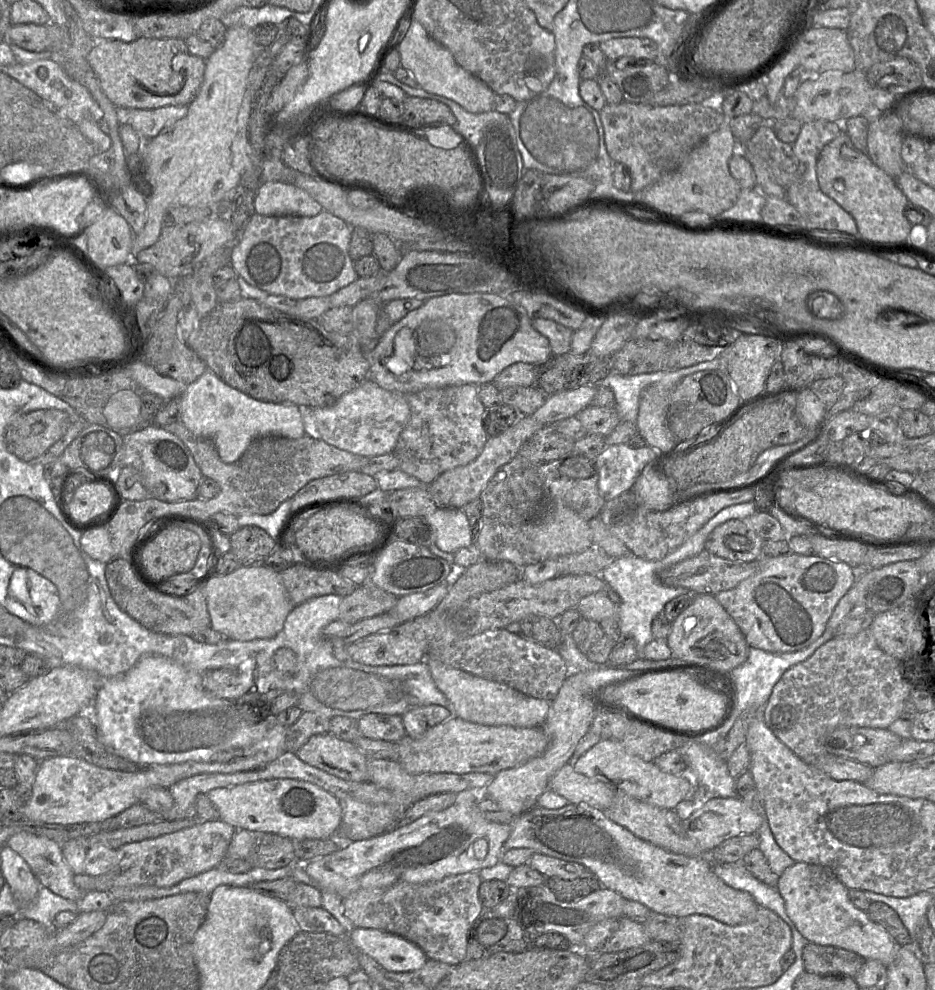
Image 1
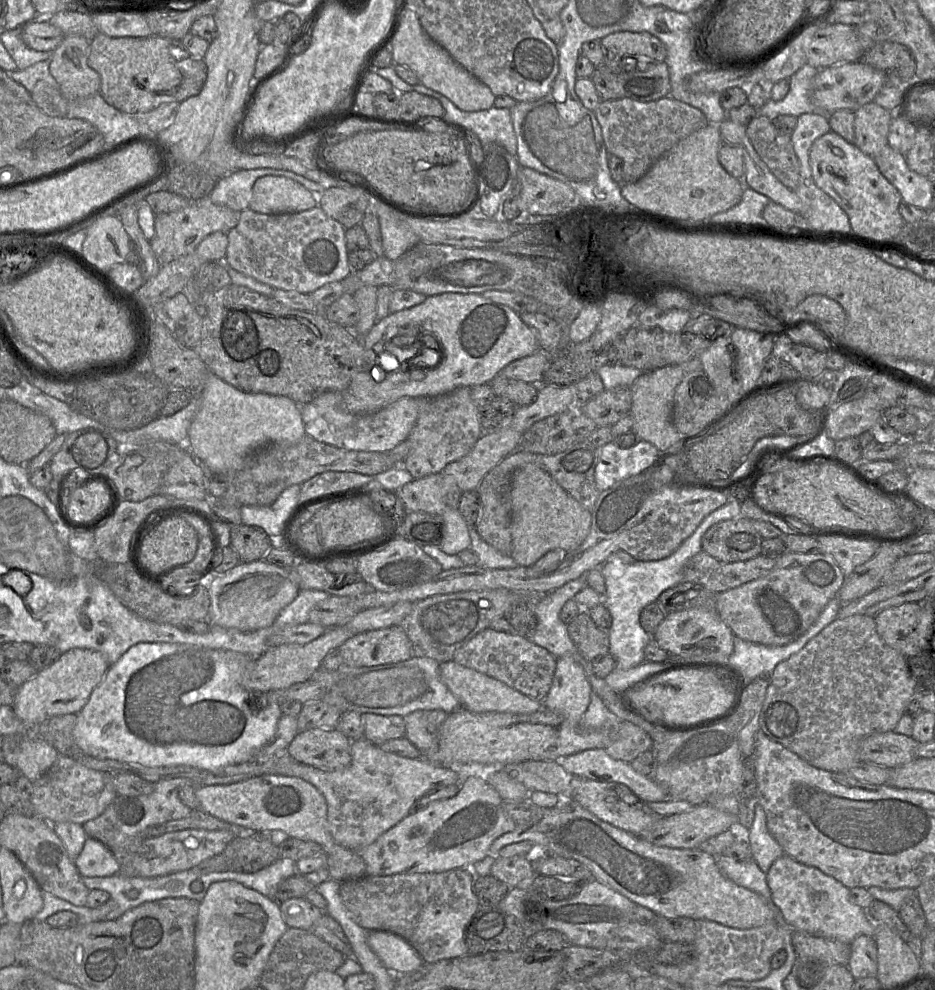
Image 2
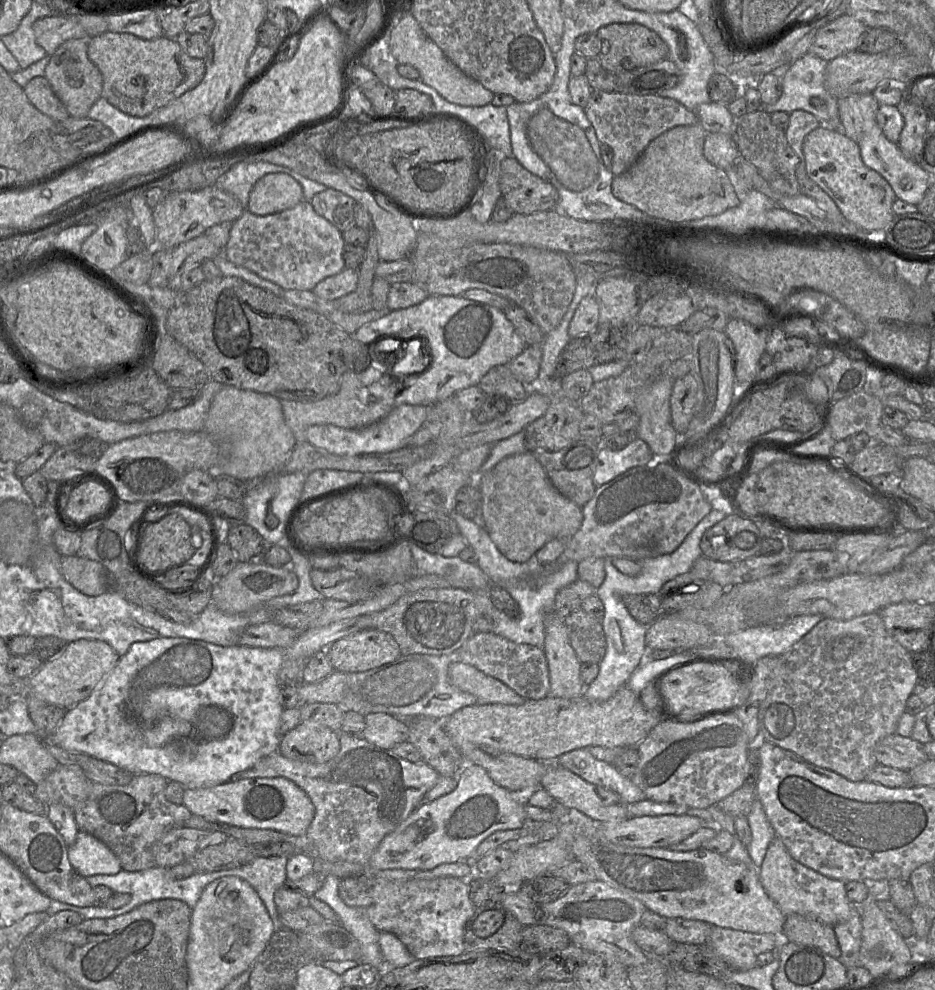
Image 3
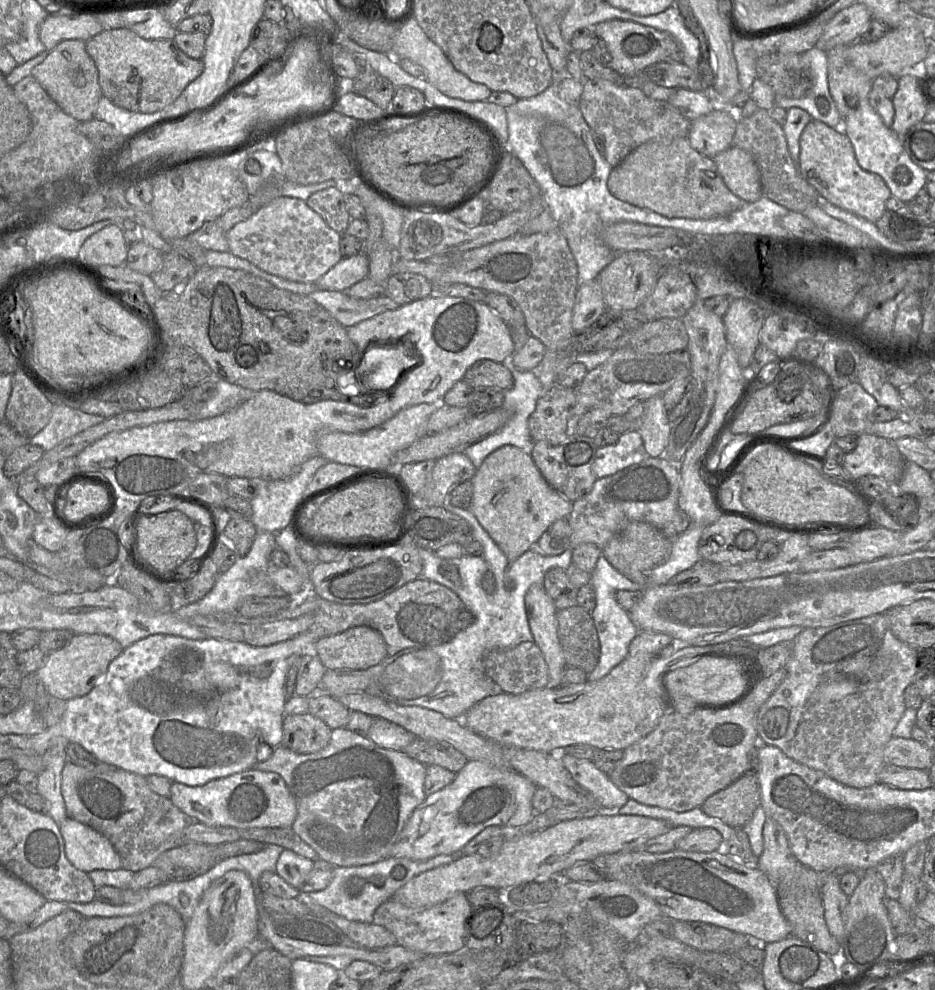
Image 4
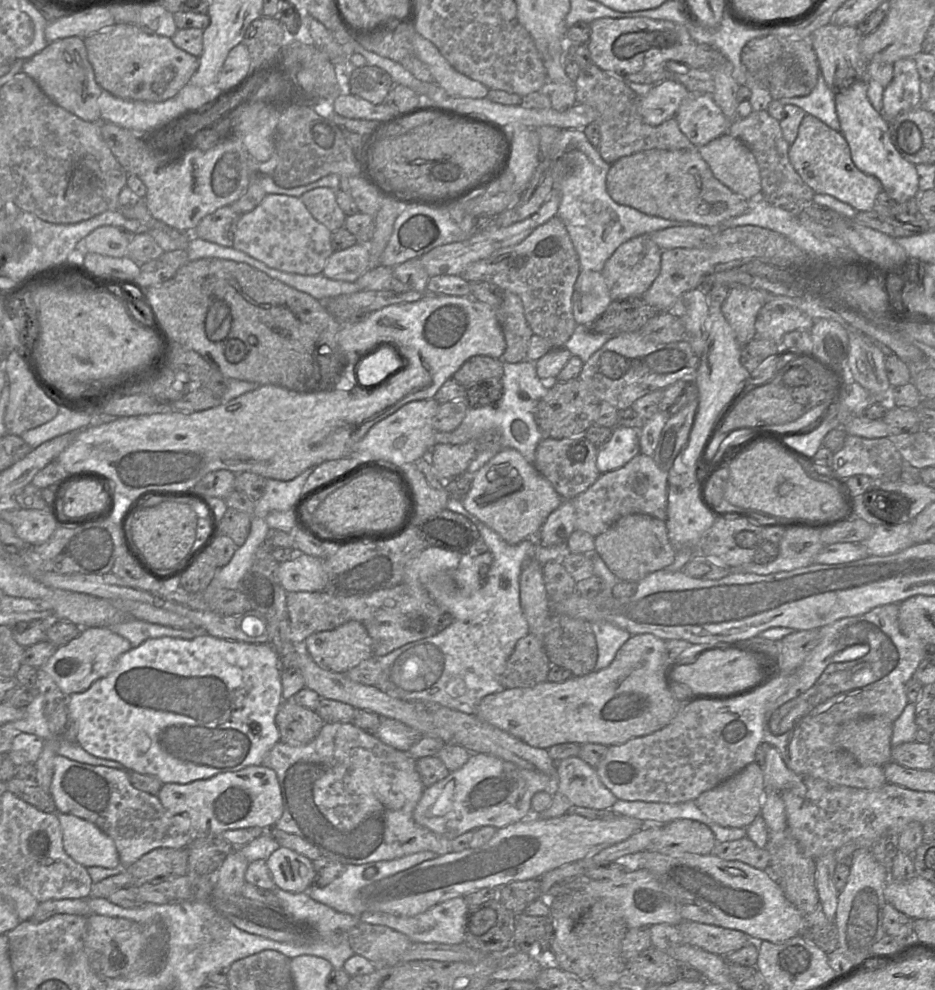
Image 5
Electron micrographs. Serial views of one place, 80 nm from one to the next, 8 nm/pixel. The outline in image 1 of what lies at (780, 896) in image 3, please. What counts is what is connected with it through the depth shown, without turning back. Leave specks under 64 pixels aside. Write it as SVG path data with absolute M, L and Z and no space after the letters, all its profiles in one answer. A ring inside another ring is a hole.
M795 862L779 876L776 889L785 902L789 918L809 942L842 948L865 960L878 960L886 967L896 959L901 945L881 925L872 921L867 911L852 904L848 889L829 868Z

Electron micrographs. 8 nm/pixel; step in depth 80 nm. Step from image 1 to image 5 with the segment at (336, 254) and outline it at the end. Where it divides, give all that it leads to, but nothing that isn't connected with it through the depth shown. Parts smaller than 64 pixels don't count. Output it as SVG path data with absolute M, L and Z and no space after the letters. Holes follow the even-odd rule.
M270 194L252 211L239 217L232 247L283 272L317 275L323 272L334 252L331 236L332 232L311 215L300 198Z

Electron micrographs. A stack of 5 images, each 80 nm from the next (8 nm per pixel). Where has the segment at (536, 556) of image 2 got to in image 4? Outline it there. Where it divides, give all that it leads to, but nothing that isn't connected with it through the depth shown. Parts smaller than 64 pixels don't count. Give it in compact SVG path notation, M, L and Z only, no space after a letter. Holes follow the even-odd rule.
M505 445L490 454L476 470L472 484L470 511L510 560L536 548L543 532L572 510L572 502L547 483L531 455L515 446Z

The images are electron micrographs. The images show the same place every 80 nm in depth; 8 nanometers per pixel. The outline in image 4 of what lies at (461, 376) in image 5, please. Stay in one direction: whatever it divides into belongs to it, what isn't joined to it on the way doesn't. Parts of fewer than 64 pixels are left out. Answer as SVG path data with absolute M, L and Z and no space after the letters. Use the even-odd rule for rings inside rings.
M479 360L465 373L463 381L472 388L492 387L509 390L513 387L512 372L500 362Z

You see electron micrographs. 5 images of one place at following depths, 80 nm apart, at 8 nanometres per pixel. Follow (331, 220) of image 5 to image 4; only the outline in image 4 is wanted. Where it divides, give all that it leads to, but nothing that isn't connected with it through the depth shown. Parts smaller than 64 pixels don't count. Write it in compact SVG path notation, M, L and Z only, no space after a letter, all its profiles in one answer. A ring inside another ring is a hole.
M338 188L317 191L306 203L331 229L339 234L345 233L351 218L345 207L345 196Z

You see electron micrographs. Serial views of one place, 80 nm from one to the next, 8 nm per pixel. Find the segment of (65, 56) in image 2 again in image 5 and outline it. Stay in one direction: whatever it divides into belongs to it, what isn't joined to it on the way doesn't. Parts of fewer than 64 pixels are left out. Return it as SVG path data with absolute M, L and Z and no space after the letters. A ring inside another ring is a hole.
M66 37L49 43L24 63L22 72L31 77L56 105L84 121L101 122L98 98L102 89L96 82L83 38Z

